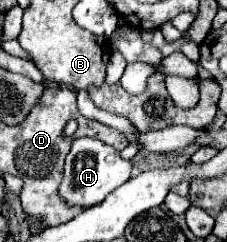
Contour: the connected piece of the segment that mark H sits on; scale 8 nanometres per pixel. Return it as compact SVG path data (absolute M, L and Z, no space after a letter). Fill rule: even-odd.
M89 136L73 138L71 152L67 154L67 160L65 160L65 176L63 176L63 186L59 194L69 204L91 208L103 202L107 194L111 194L123 182L127 182L131 178L131 168L133 168L133 162L123 160L121 154L113 146L107 146L101 140L95 140Z

